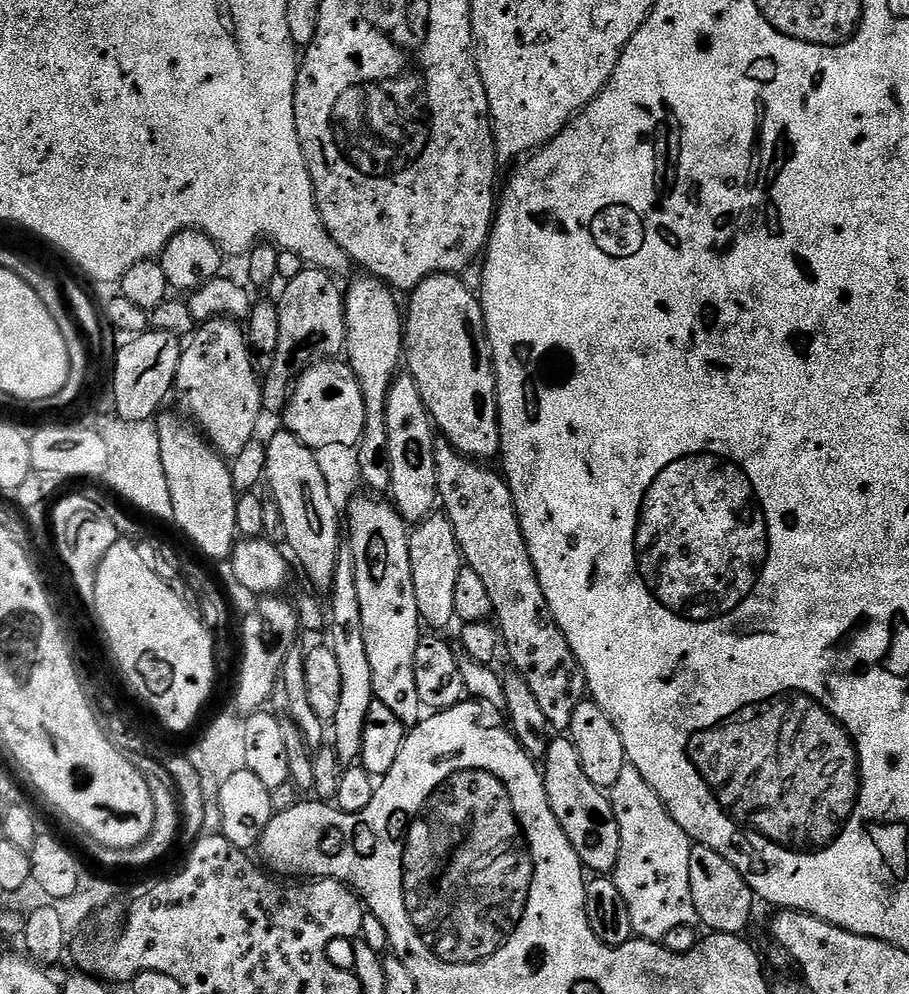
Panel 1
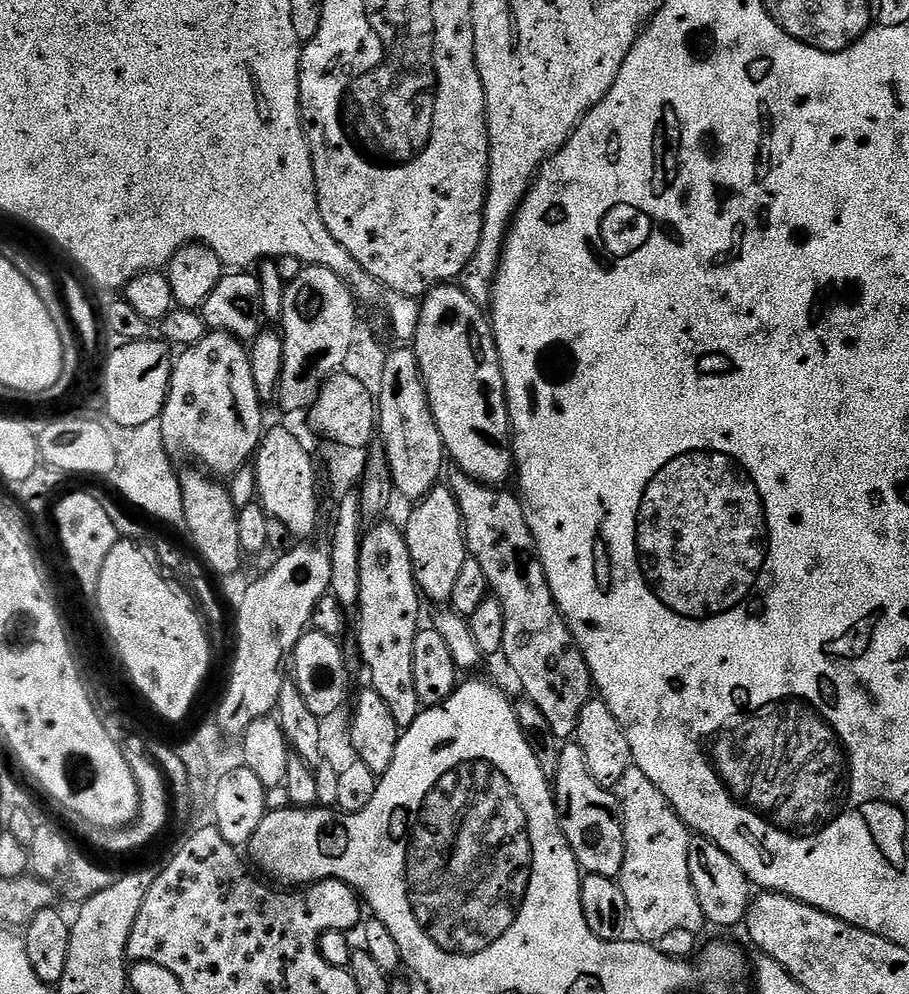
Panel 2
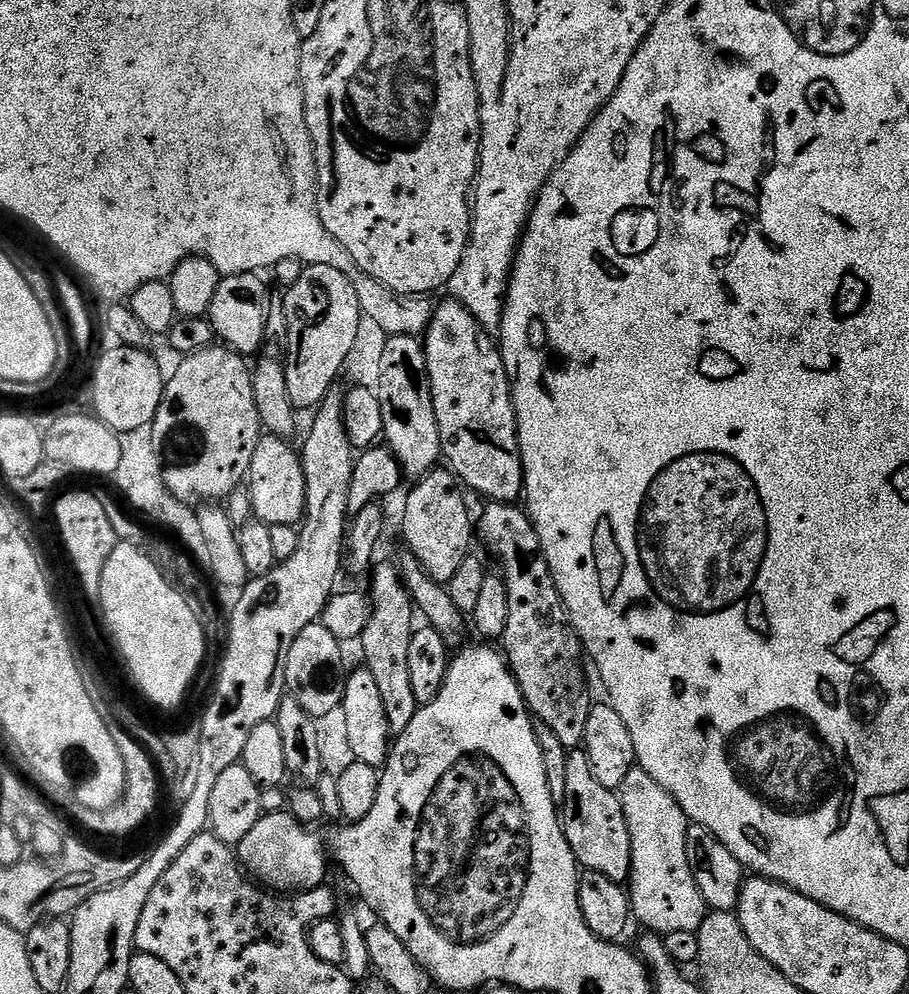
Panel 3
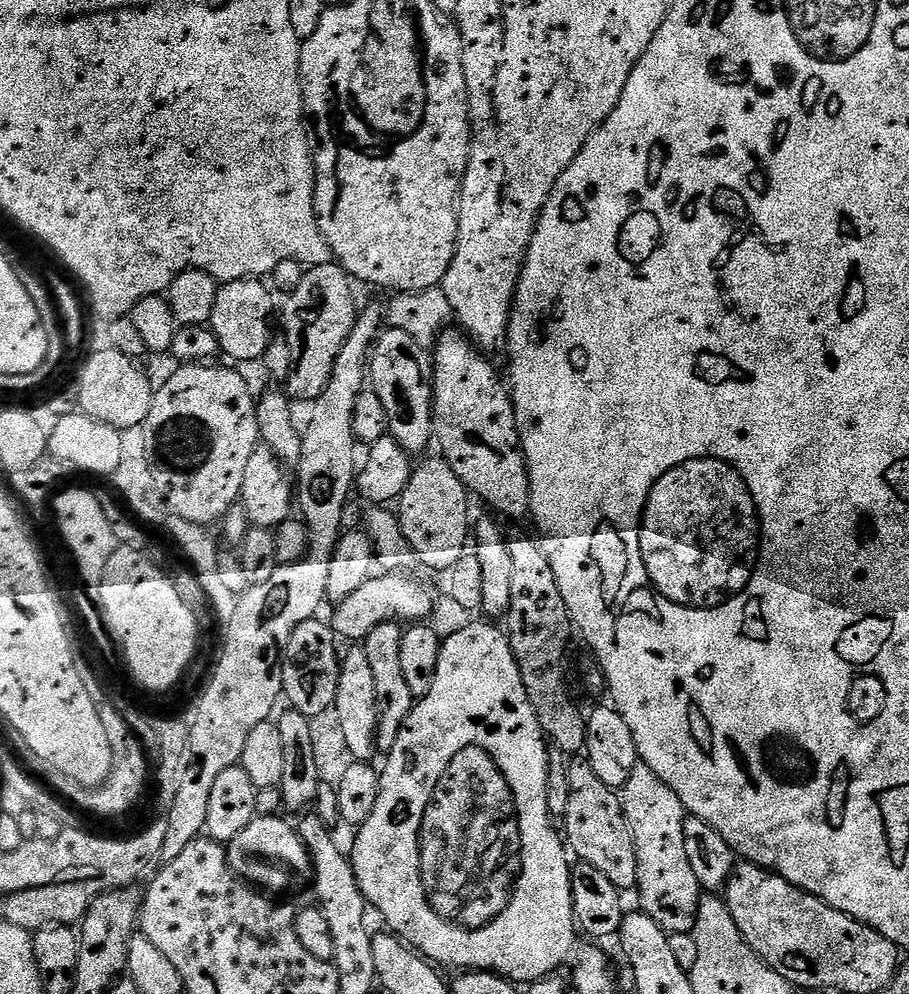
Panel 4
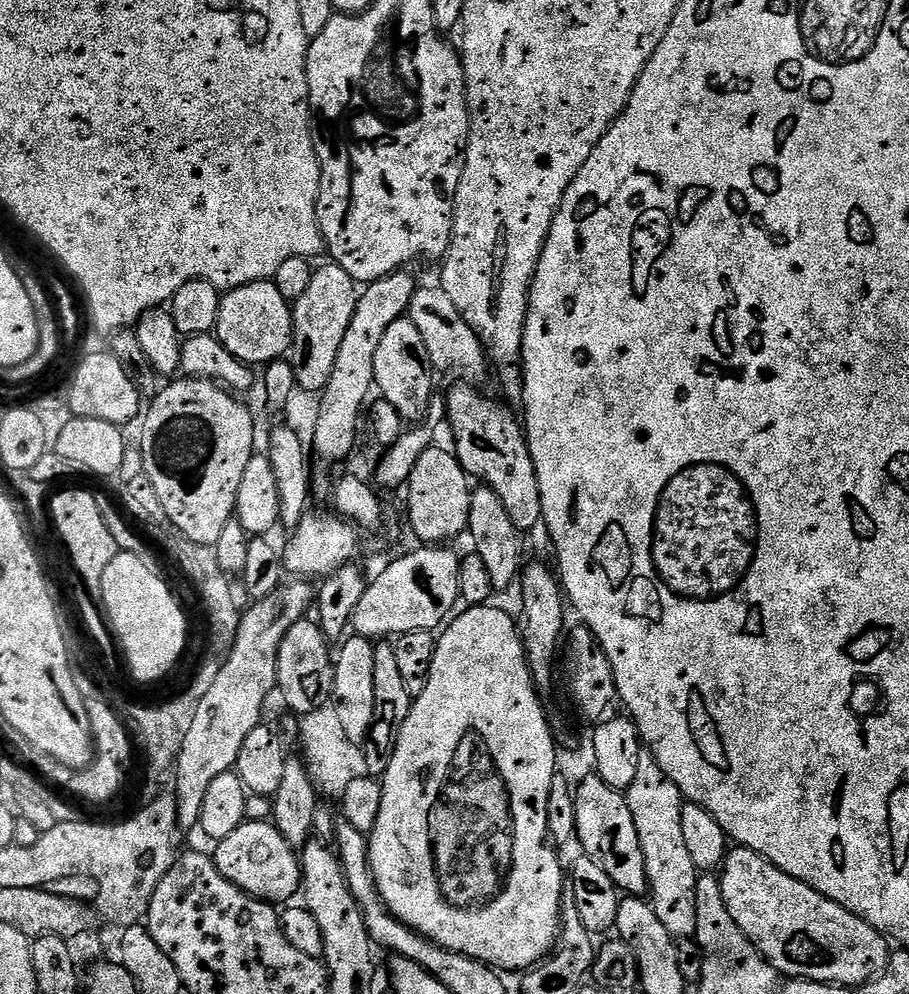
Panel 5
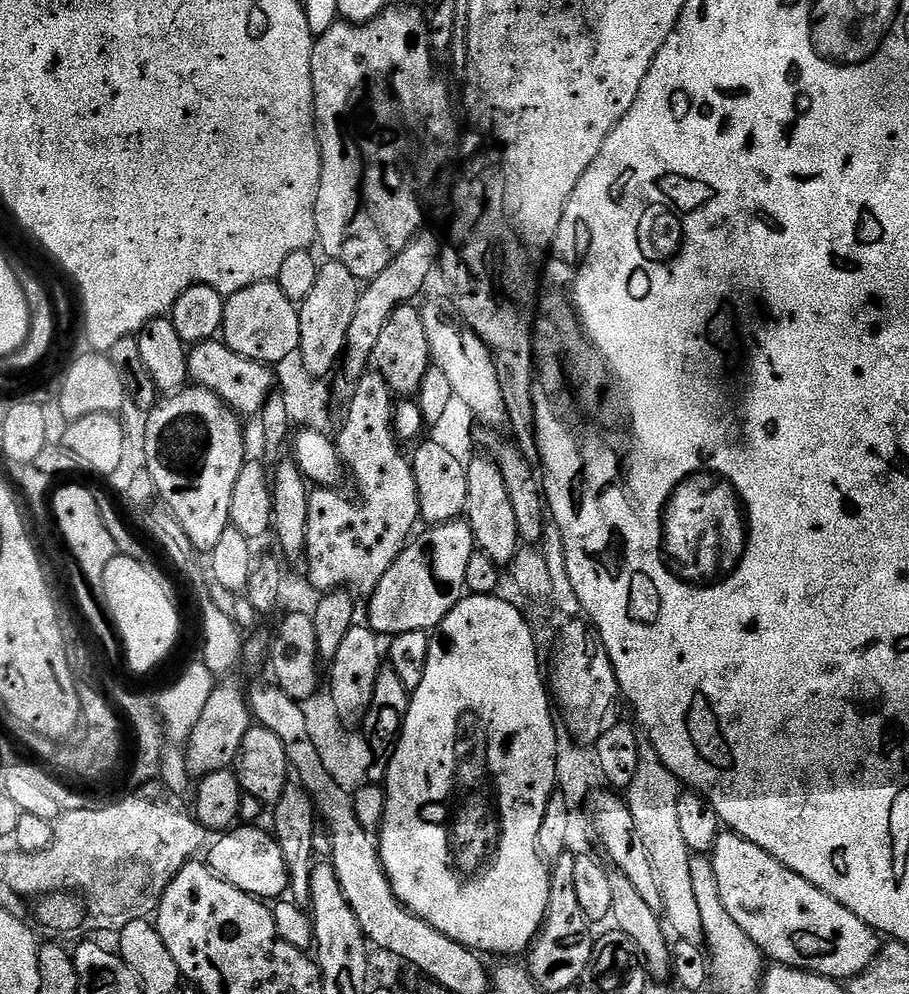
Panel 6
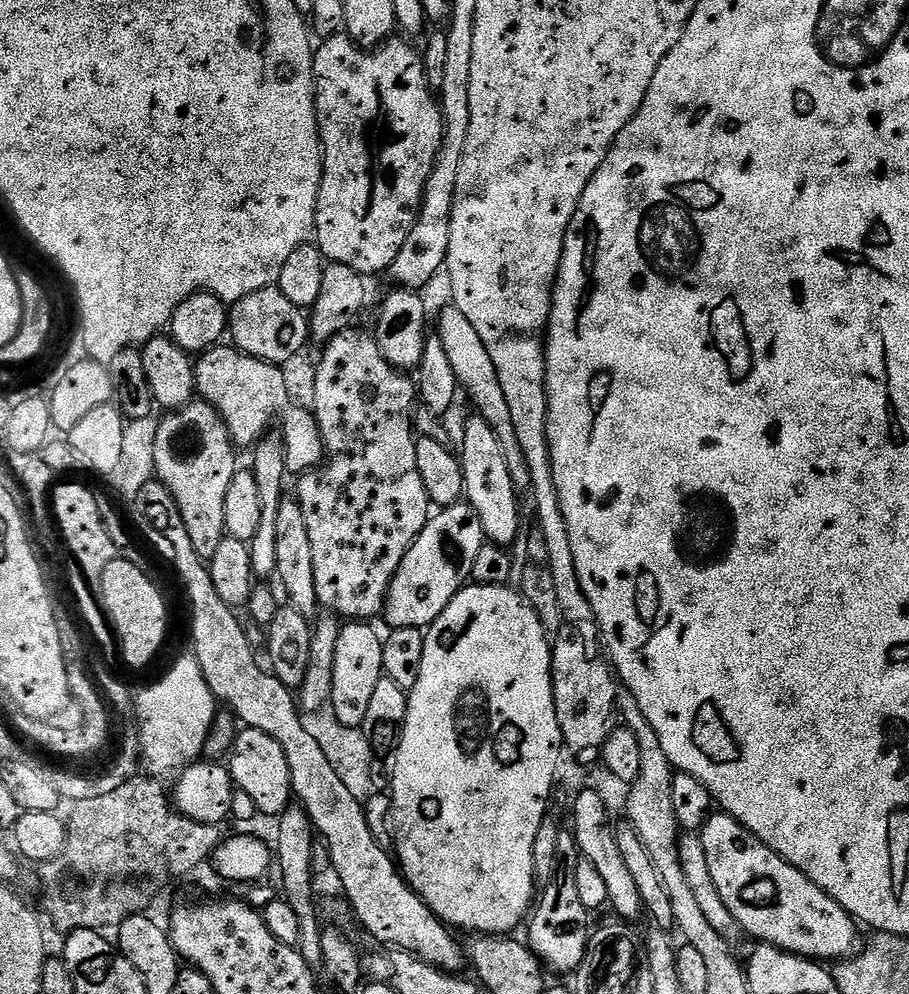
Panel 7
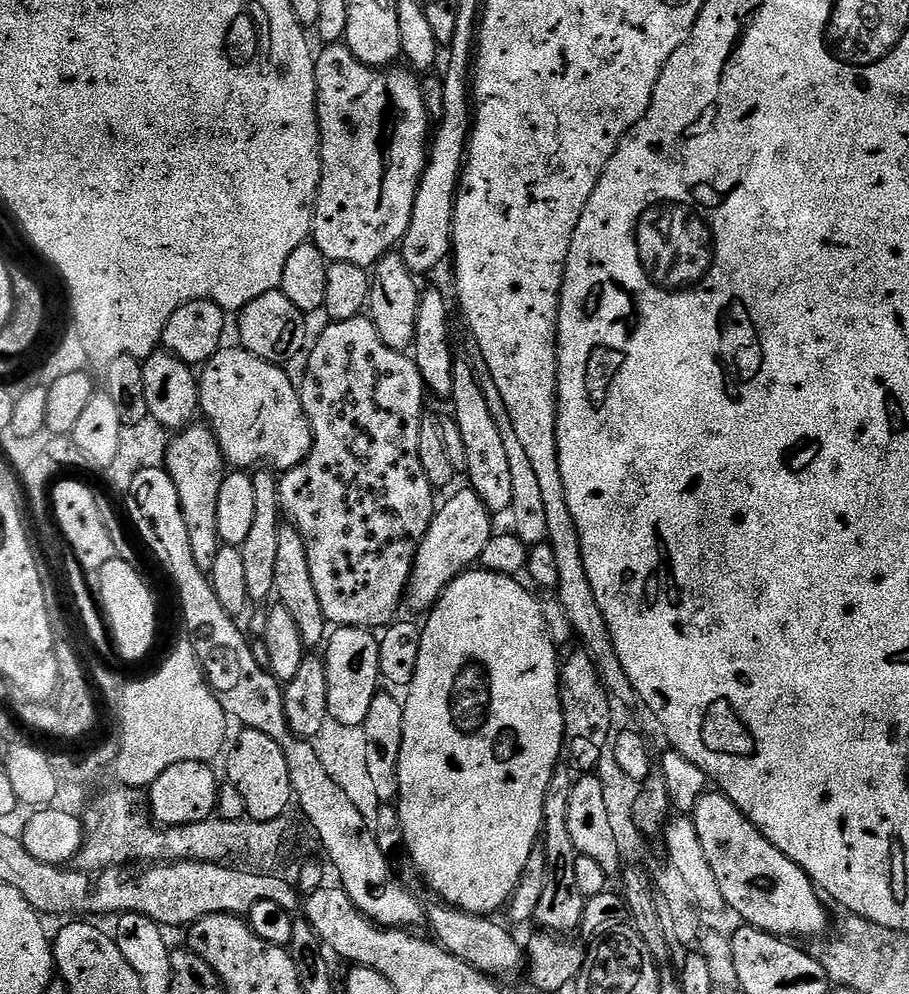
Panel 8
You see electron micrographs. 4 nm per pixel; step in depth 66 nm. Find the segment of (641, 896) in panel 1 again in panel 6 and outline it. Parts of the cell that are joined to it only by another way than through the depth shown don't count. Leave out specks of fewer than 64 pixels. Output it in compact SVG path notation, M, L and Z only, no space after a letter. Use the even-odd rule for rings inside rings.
M647 734L638 735L638 770L634 773L634 782L630 782L626 790L630 814L634 814L634 827L646 846L647 857L653 866L654 881L662 894L662 916L667 927L671 931L673 928L679 939L703 945L702 918L690 878L690 862L694 853L686 846L682 830L678 826L678 798L681 791L680 781L668 769L666 762L658 758L658 750L654 750Z

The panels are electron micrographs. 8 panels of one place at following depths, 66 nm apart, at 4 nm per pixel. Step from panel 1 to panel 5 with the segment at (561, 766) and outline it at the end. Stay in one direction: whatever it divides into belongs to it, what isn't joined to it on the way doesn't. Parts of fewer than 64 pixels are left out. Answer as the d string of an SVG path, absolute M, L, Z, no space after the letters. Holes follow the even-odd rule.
M598 775L586 777L575 785L574 791L578 814L576 835L578 844L583 847L581 849L603 866L619 890L627 895L643 897L648 891L645 854L637 827L634 826L634 814L630 814L627 795L619 788L606 786Z

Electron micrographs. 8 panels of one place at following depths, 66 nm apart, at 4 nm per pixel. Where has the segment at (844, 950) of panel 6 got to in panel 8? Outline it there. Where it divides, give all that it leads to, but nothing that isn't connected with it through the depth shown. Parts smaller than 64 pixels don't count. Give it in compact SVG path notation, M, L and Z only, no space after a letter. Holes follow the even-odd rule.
M719 790L705 792L690 817L694 826L698 826L698 839L701 840L702 850L714 869L714 879L718 882L718 887L722 889L725 905L729 909L733 908L744 919L741 921L745 925L781 938L816 936L829 927L828 912L824 909L825 901L818 895L818 889L811 878L794 862L790 862L790 858L786 858L782 850L775 848L748 821L746 814L742 814L742 810L738 810L738 806L734 806L734 802L730 802L730 798L724 796L723 792Z

